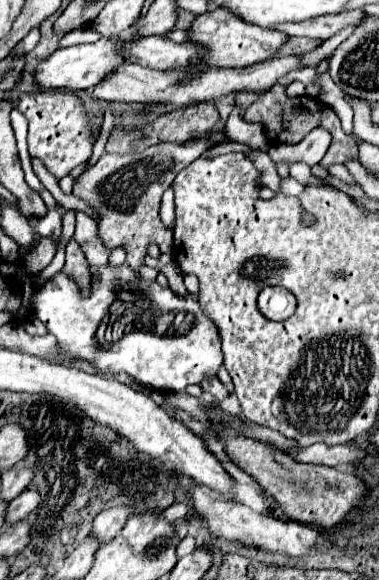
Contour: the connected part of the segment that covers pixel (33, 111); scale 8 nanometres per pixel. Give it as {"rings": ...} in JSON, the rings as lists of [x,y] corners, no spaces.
{"rings":[[[40,91],[20,93],[16,101],[18,111],[28,119],[28,149],[30,155],[44,161],[46,169],[56,177],[66,177],[74,167],[86,163],[92,155],[96,133],[92,131],[92,115],[86,111],[82,99],[72,91]]]}

